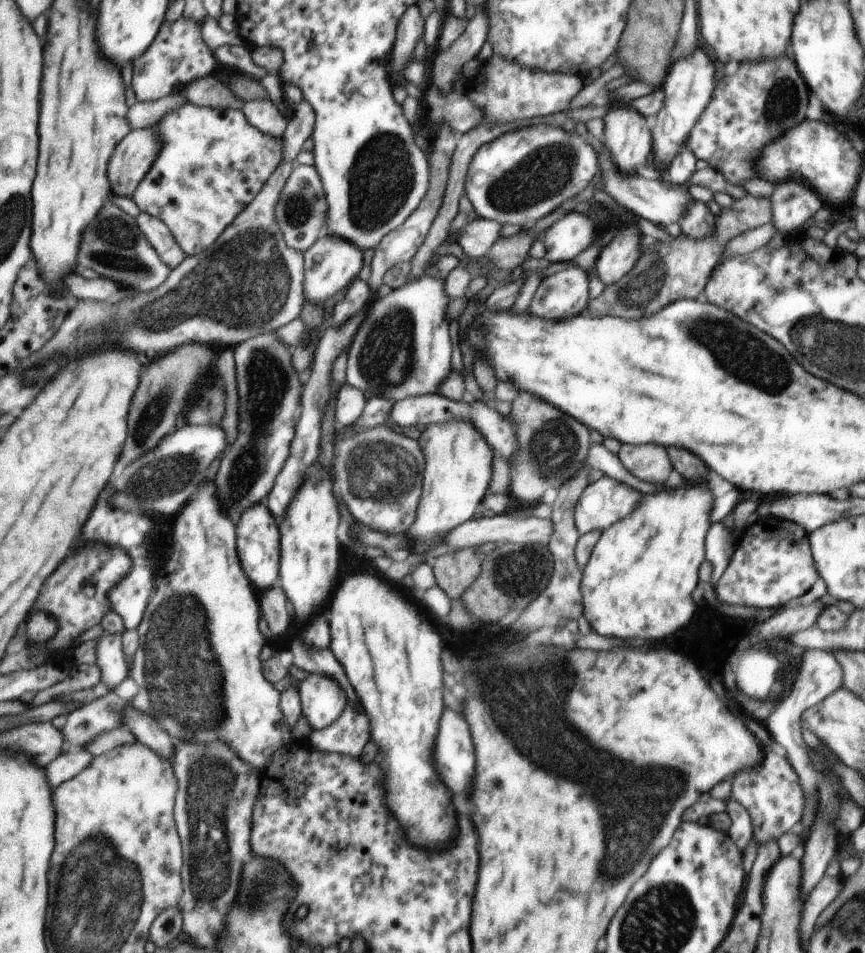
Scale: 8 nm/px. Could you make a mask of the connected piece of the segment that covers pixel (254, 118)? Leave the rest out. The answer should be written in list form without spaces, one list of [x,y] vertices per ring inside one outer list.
[[[269,98],[246,102],[242,111],[253,125],[261,129],[261,132],[281,137],[287,130],[286,116],[281,116],[277,106]]]

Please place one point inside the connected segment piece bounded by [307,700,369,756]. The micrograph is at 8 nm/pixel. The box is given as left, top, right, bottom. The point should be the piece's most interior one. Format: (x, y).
(349, 732)

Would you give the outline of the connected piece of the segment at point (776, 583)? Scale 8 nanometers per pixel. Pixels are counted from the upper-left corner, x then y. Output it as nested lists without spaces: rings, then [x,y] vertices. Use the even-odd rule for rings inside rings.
[[[758,516],[735,538],[733,554],[713,588],[721,603],[767,608],[805,594],[817,580],[817,571],[805,528],[785,519]]]

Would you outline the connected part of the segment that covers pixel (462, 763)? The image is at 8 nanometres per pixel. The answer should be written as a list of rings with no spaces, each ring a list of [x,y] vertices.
[[[443,708],[437,722],[437,764],[433,742],[433,770],[453,794],[465,794],[469,776],[473,772],[473,748],[465,720],[451,708]]]

